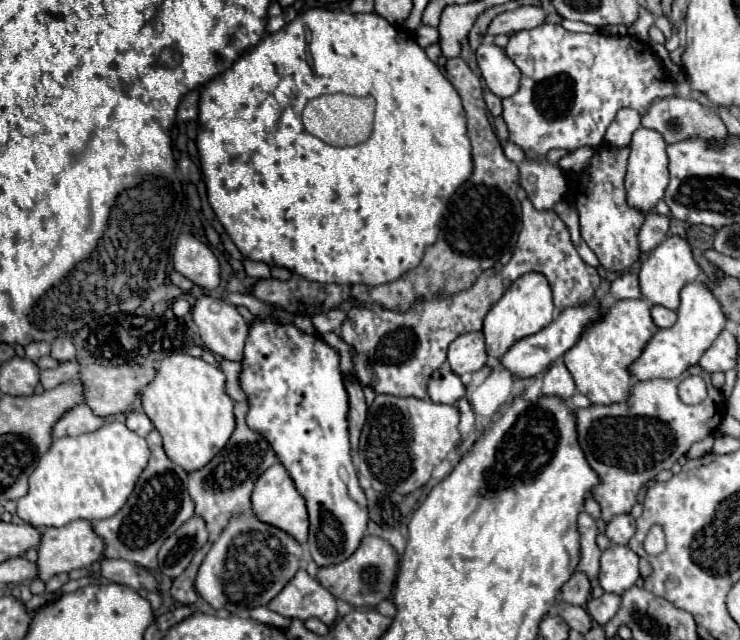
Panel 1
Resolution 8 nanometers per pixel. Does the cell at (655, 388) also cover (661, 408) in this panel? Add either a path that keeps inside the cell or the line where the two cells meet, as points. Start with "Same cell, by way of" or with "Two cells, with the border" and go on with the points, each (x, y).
Same cell, by way of (662, 407)

